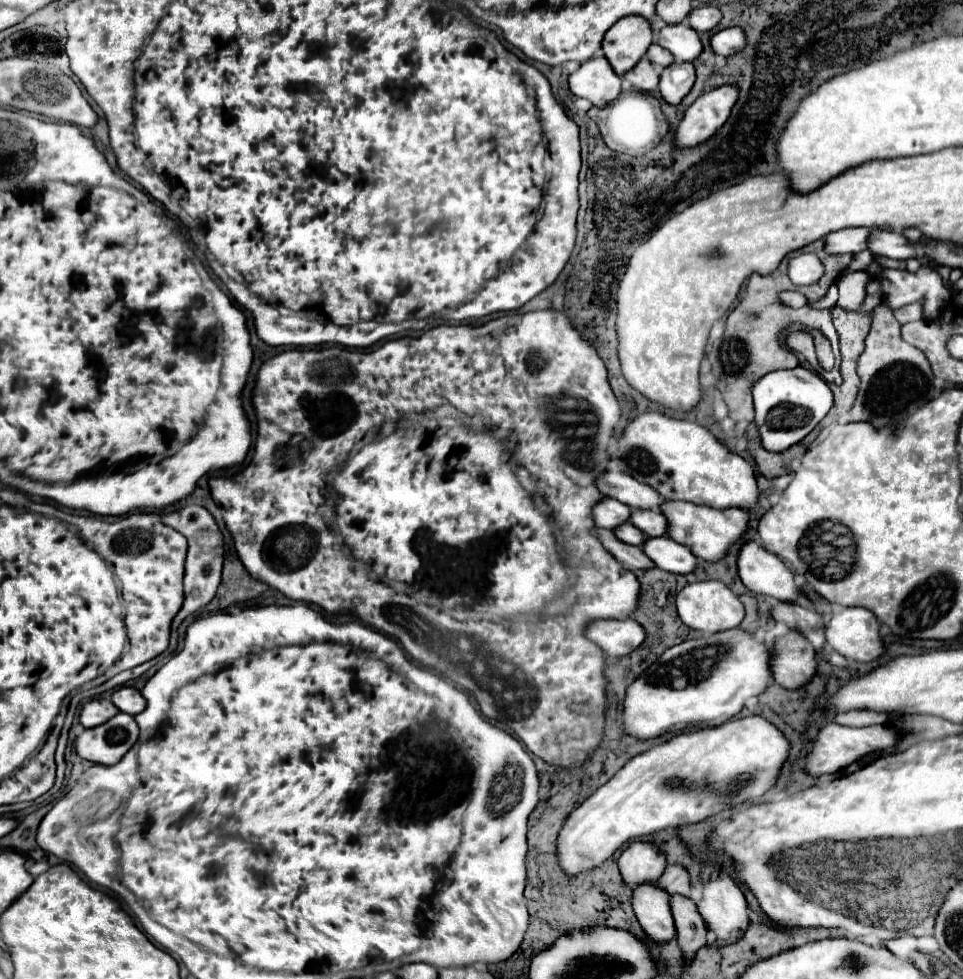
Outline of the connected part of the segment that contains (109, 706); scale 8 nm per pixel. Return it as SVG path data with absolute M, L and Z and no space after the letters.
M95 698L91 702L87 702L81 710L81 724L85 728L95 728L105 724L107 720L111 720L119 710L115 708L115 704L111 700L105 698Z

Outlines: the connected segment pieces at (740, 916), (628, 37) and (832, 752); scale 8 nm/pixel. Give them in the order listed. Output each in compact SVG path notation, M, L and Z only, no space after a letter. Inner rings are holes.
M725 874L707 882L703 898L697 902L697 910L703 916L707 930L715 934L717 946L735 944L749 926L745 896Z
M621 18L603 38L603 54L617 76L623 76L635 66L653 42L651 24L647 18Z
M827 722L815 736L813 748L805 756L805 766L803 770L809 776L821 776L821 774L835 774L837 770L853 764L861 756L893 746L897 742L897 730L891 726L867 726L867 728L849 728L849 726L839 726L837 722Z

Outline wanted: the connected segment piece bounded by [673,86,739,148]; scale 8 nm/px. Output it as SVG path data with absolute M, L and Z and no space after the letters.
M721 86L699 96L685 112L681 124L675 130L673 146L691 148L703 144L719 130L731 114L739 90L735 86Z

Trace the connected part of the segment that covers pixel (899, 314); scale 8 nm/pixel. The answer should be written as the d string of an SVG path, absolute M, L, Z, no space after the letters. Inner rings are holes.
M917 302L917 304L907 304L899 310L893 312L895 318L901 322L901 324L907 324L907 322L913 322L913 320L921 320L923 318L923 304Z

